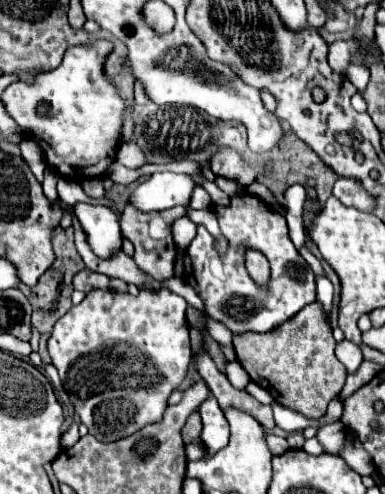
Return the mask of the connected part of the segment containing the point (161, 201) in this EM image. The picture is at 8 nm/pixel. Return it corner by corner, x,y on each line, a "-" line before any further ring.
154,173
132,191
130,203
142,213
164,211
176,205
188,205
194,187
190,175

